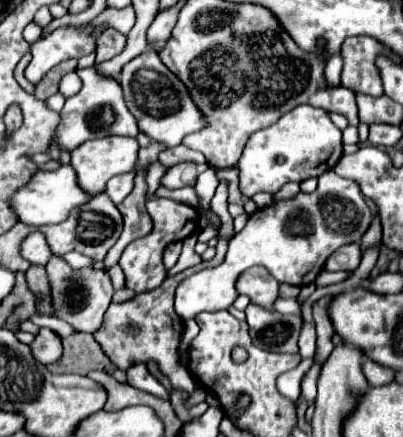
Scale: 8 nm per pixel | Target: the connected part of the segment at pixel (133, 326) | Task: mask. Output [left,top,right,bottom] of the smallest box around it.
[93,239,227,393]

